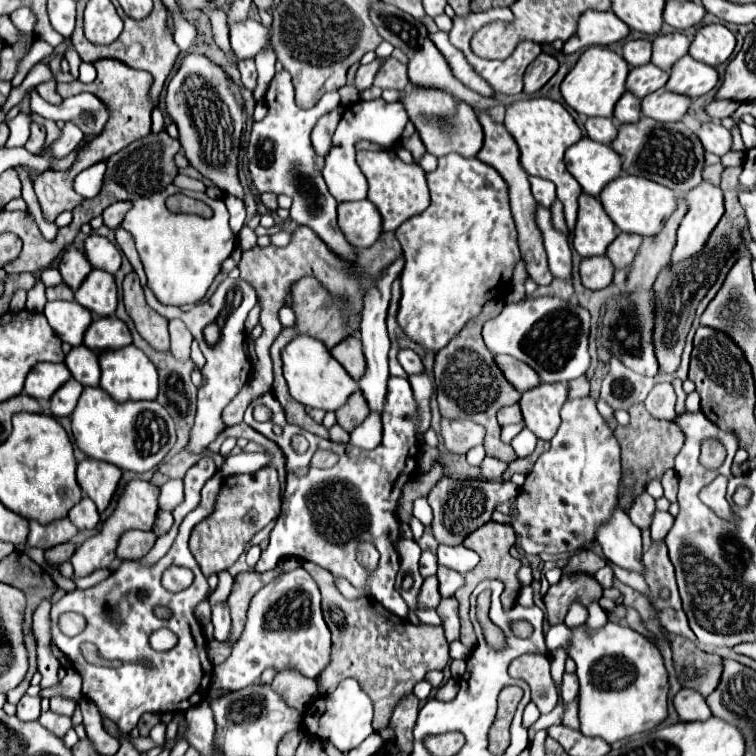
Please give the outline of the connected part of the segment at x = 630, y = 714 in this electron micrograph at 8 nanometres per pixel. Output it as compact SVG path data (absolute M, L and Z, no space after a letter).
M607 622L599 630L587 626L551 626L545 636L547 648L565 648L577 664L579 678L579 720L581 734L599 736L607 744L653 730L667 718L667 670L657 646L643 634Z

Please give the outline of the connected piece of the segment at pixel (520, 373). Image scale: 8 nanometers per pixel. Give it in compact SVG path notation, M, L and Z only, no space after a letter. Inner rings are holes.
M497 354L495 362L501 368L501 372L505 372L505 378L509 380L509 384L515 386L517 392L525 392L539 384L537 372L533 372L533 368L529 368L525 362L503 354Z

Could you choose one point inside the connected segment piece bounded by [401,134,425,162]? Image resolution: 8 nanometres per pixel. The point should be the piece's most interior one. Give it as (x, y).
(413, 143)

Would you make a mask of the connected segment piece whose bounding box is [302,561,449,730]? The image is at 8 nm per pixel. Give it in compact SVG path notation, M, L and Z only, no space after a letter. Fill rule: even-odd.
M304 561L302 567L309 572L321 592L321 610L333 634L331 664L319 676L319 692L329 694L345 678L355 678L369 694L375 706L373 728L381 730L389 724L397 702L411 694L413 686L425 678L429 670L443 670L449 662L449 642L443 628L415 626L409 620L387 612L373 598L347 600L335 586L333 576L313 562Z

